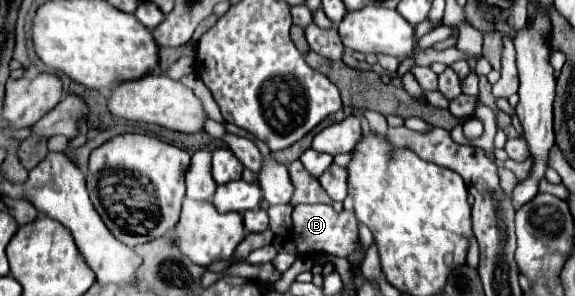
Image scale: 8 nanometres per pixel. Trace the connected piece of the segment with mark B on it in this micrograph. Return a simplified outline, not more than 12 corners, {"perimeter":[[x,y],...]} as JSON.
{"perimeter":[[297,204],[299,256],[345,258],[359,240],[351,210]]}

